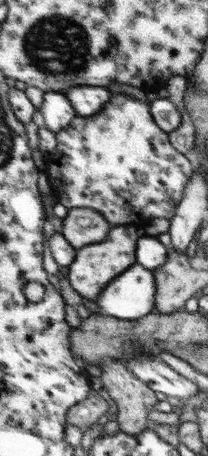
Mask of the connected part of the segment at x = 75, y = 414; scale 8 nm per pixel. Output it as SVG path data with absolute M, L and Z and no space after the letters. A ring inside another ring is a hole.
M92 390L90 397L74 406L69 413L69 423L86 431L92 425L98 424L102 417L110 411L110 403L99 391Z

